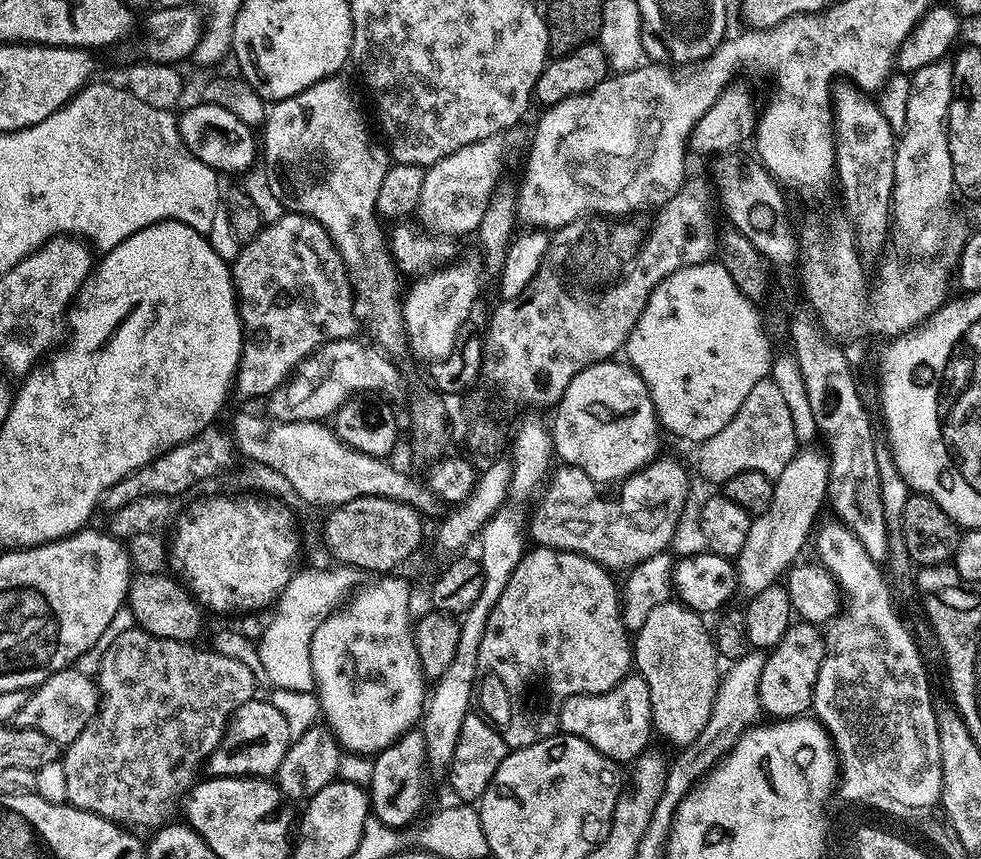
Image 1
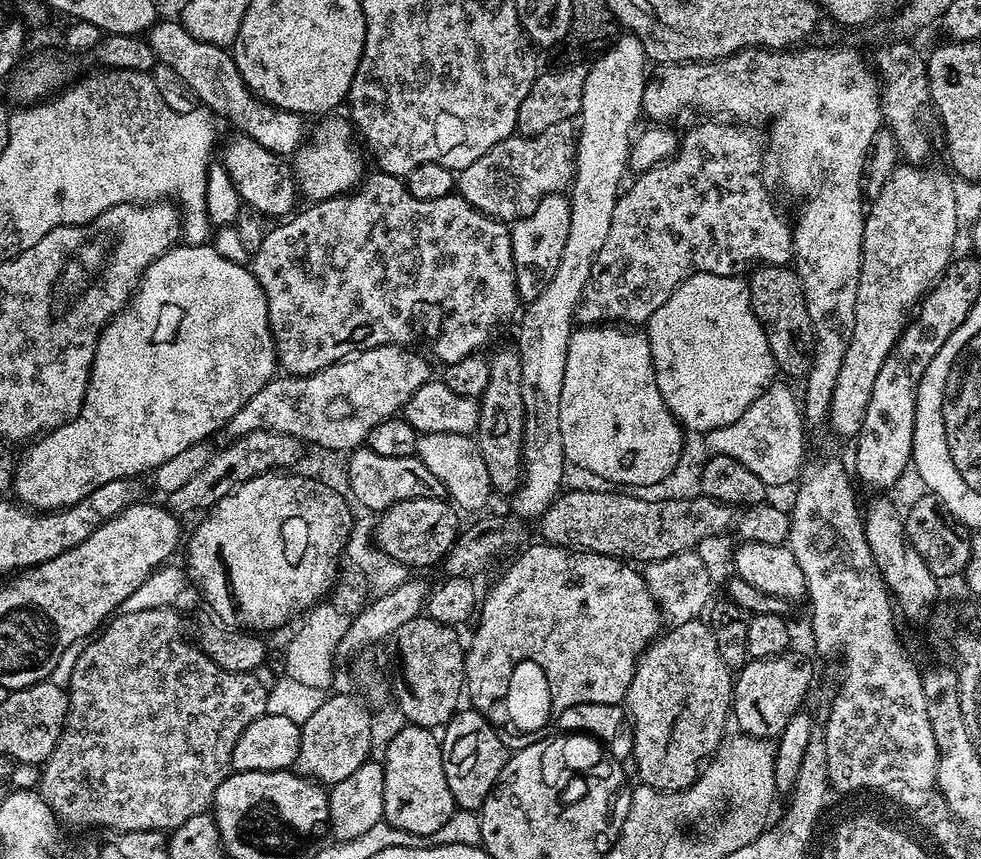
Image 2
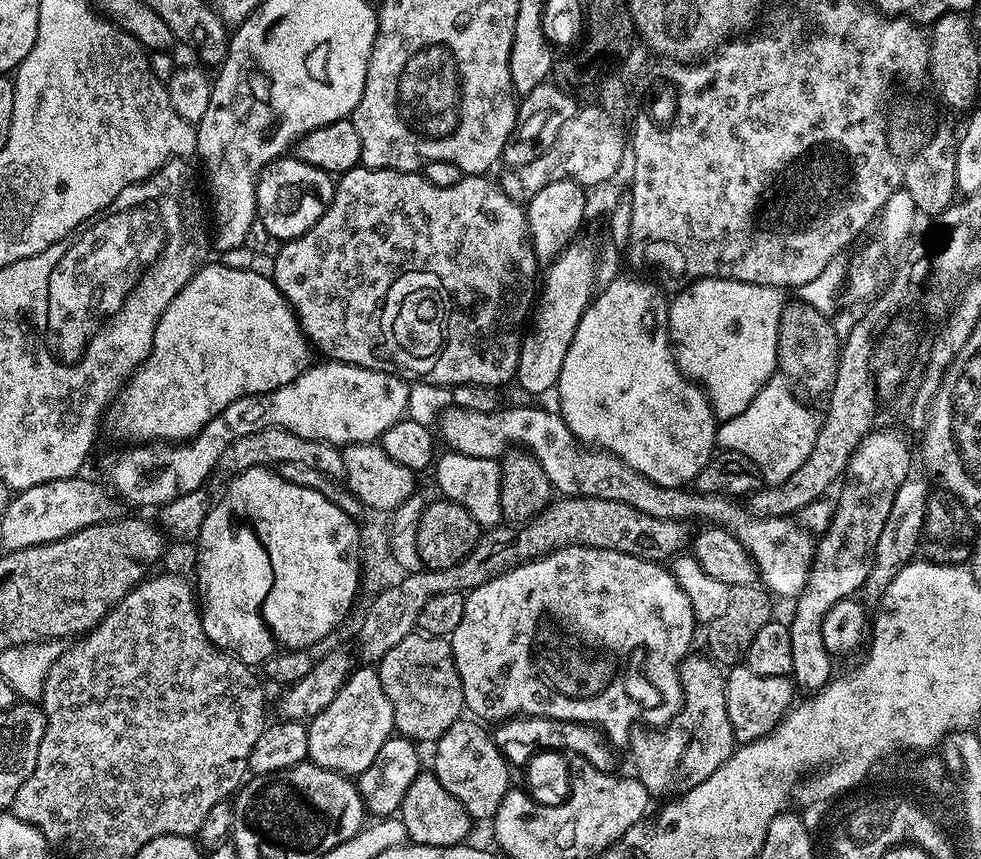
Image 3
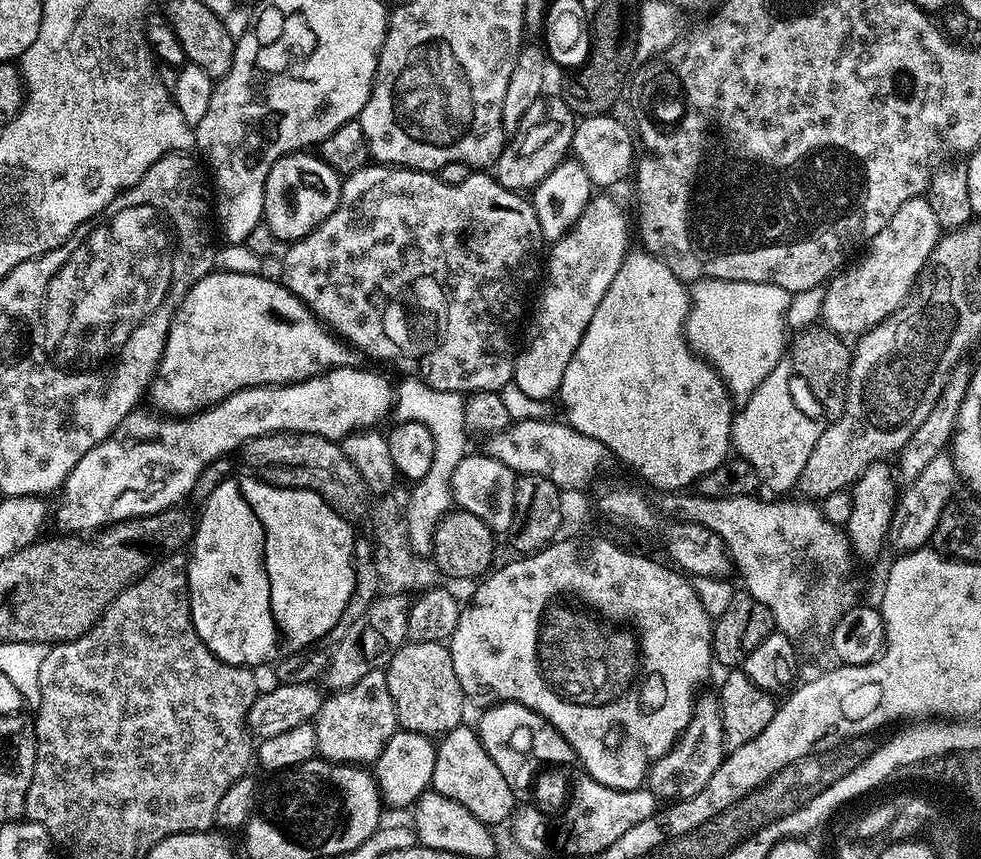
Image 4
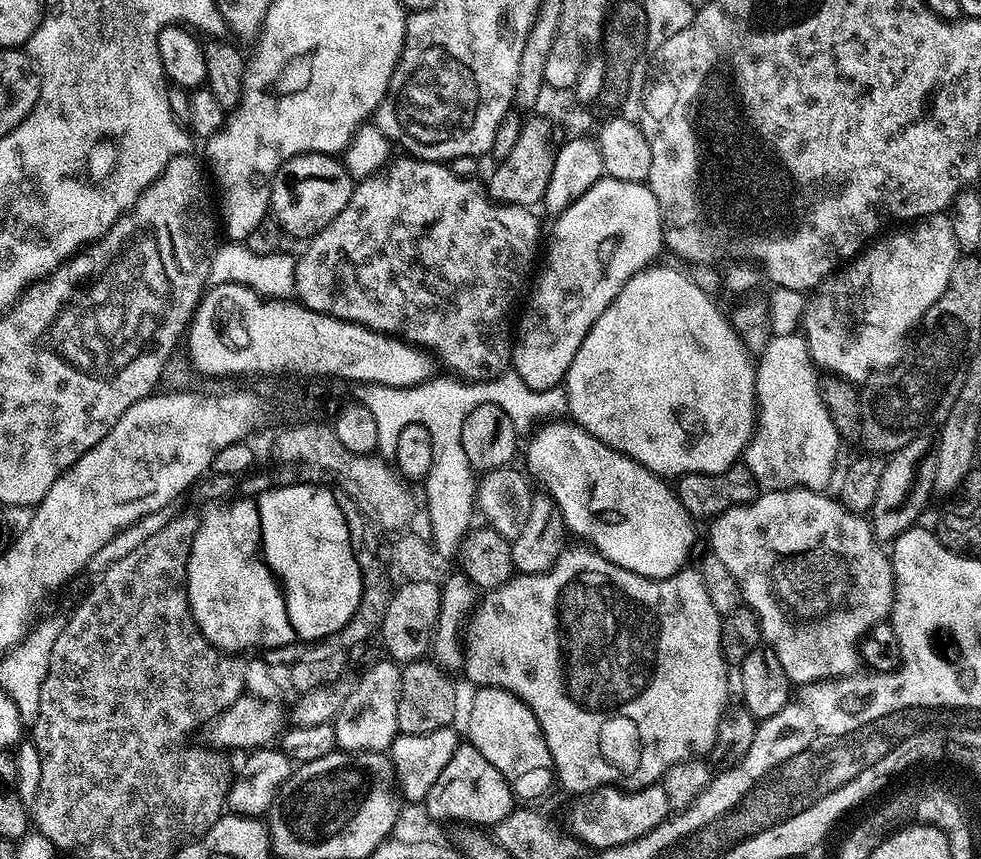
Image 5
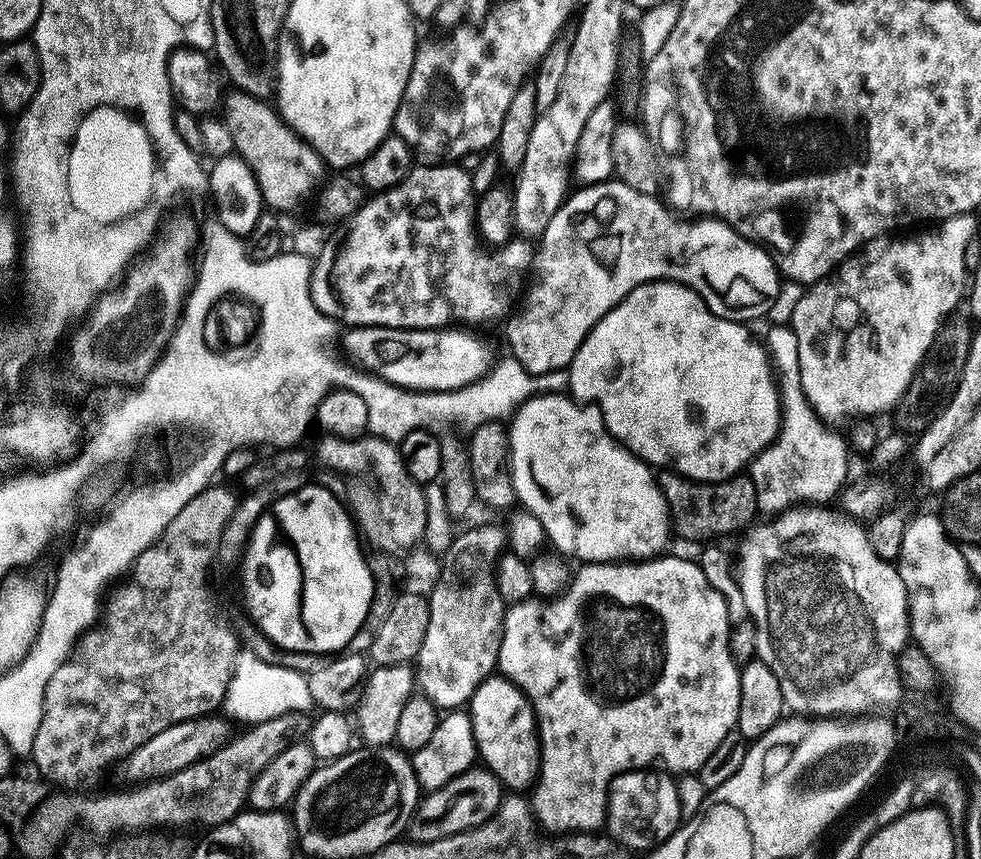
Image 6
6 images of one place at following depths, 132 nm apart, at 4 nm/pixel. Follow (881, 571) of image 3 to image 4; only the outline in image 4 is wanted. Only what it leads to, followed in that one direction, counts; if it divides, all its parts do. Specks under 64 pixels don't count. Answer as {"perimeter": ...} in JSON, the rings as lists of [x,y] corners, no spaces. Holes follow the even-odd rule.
{"perimeter":[[[946,452],[936,455],[920,476],[912,484],[907,485],[897,497],[889,528],[891,545],[893,543],[902,552],[925,547],[932,539],[942,510],[956,494],[956,484],[958,485],[958,473],[953,457]]]}

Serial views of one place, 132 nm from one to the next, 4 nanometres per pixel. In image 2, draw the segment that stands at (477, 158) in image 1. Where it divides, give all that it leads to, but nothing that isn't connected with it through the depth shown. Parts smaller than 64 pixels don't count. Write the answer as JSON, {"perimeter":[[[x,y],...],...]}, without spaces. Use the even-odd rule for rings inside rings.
{"perimeter":[[[572,120],[558,122],[537,136],[513,134],[495,144],[478,162],[459,169],[458,194],[470,206],[495,220],[515,222],[534,214],[544,196],[560,194],[571,185],[576,167],[578,128]]]}

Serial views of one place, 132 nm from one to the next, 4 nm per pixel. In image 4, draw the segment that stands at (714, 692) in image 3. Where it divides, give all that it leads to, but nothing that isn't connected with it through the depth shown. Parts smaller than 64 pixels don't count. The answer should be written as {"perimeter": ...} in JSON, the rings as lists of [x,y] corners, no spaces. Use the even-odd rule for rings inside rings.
{"perimeter":[[[701,695],[692,710],[690,722],[676,740],[676,745],[652,764],[646,777],[646,786],[660,802],[689,800],[706,786],[706,782],[710,782],[710,778],[714,778],[714,770],[718,770],[725,755],[720,701],[715,695]]]}

